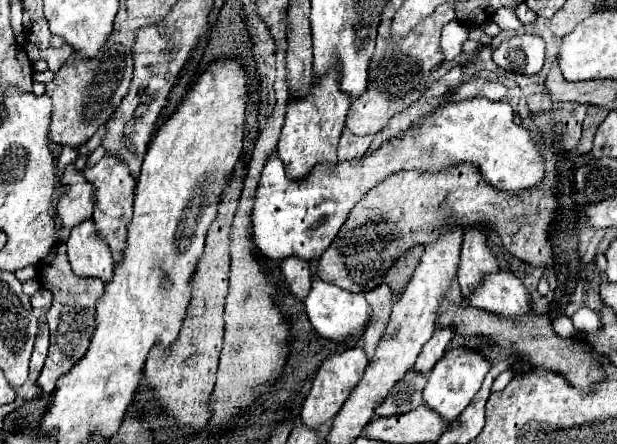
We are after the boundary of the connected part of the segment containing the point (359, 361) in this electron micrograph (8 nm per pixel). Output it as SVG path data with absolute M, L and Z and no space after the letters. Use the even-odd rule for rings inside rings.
M354 346L354 348L348 348L344 352L336 352L336 354L330 354L320 370L316 372L316 378L314 378L314 384L312 384L312 390L310 394L306 396L304 400L304 406L302 406L302 412L300 412L300 418L304 424L312 426L312 428L318 428L320 424L324 424L326 420L334 418L338 414L338 410L342 408L344 400L350 396L354 384L360 382L360 376L364 374L364 368L368 366L368 358L364 354L364 350L360 346Z

